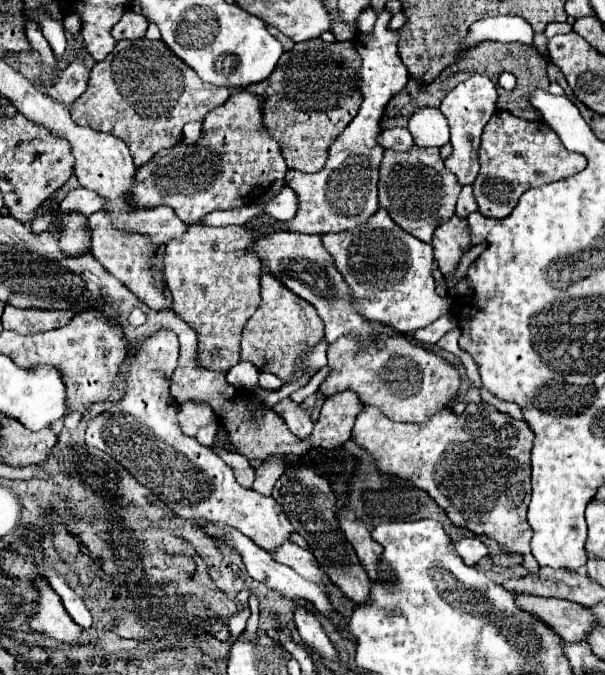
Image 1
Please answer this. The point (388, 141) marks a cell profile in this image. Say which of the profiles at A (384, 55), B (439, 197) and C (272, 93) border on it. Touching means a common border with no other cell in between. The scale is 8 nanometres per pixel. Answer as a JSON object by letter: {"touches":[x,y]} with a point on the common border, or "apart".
{"A":{"touches":[378,143]},"B":{"touches":[400,151]},"C":"apart"}

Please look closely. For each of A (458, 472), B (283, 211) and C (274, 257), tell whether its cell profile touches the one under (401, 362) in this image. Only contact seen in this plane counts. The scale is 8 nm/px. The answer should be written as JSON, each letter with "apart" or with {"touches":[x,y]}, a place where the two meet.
{"A":{"touches":[402,421]},"B":"apart","C":{"touches":[357,334]}}

